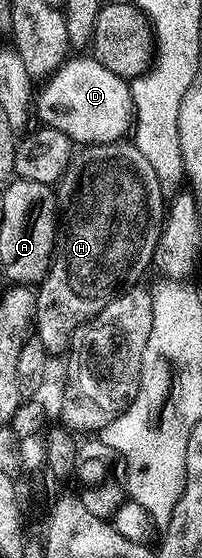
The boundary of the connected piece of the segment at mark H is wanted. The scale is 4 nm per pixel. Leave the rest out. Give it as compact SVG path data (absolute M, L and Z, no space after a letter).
M132 141L91 143L74 154L55 187L59 208L57 241L53 244L49 271L36 288L35 335L49 353L64 352L79 325L107 309L122 291L140 284L145 270L154 266L167 214L167 195L165 199L161 192L161 178Z

